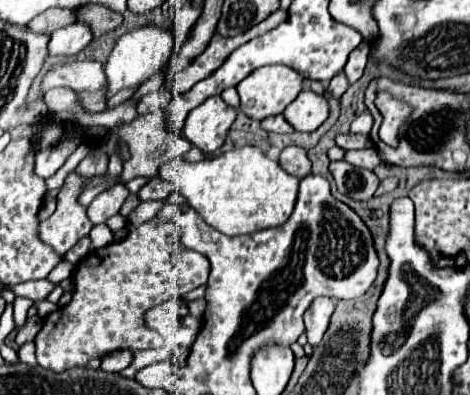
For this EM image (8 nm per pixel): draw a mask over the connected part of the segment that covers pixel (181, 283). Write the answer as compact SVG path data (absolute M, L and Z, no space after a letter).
M154 217L130 229L124 241L94 249L76 265L72 301L42 319L42 329L34 339L38 365L62 373L62 369L86 367L92 359L118 349L160 347L160 333L146 325L144 313L204 285L208 273L208 259L182 245L172 221Z

